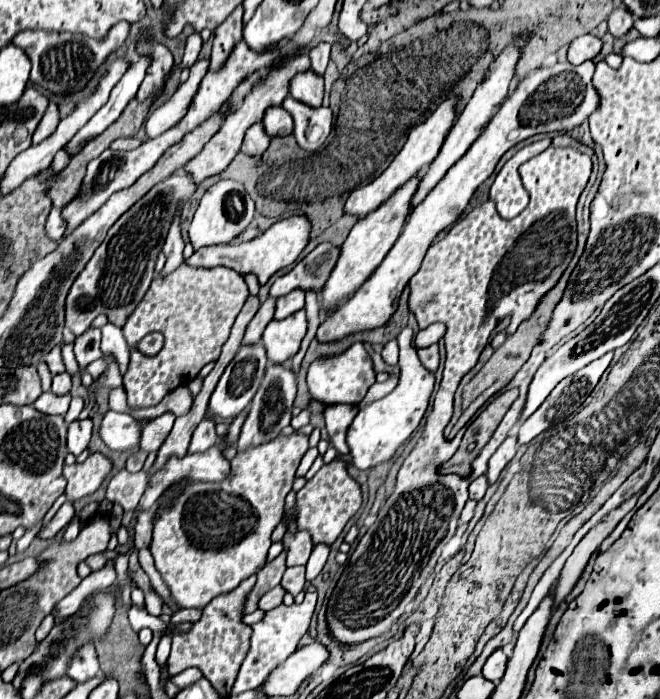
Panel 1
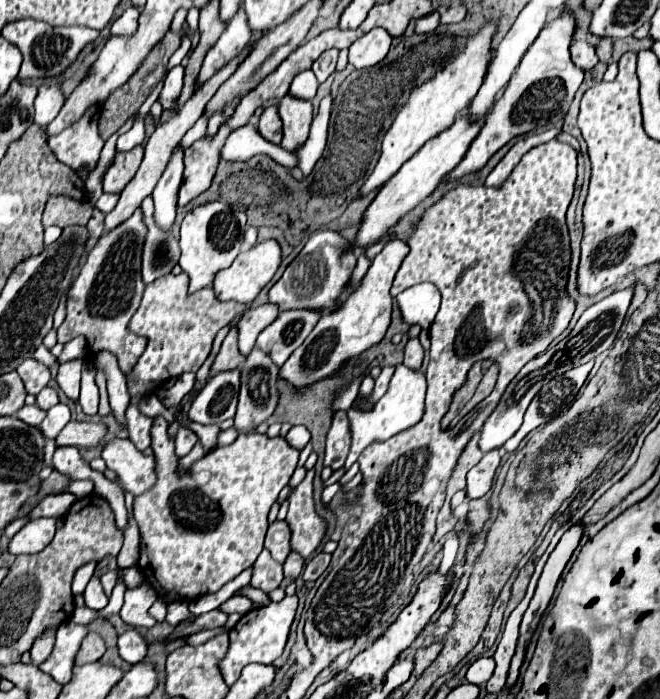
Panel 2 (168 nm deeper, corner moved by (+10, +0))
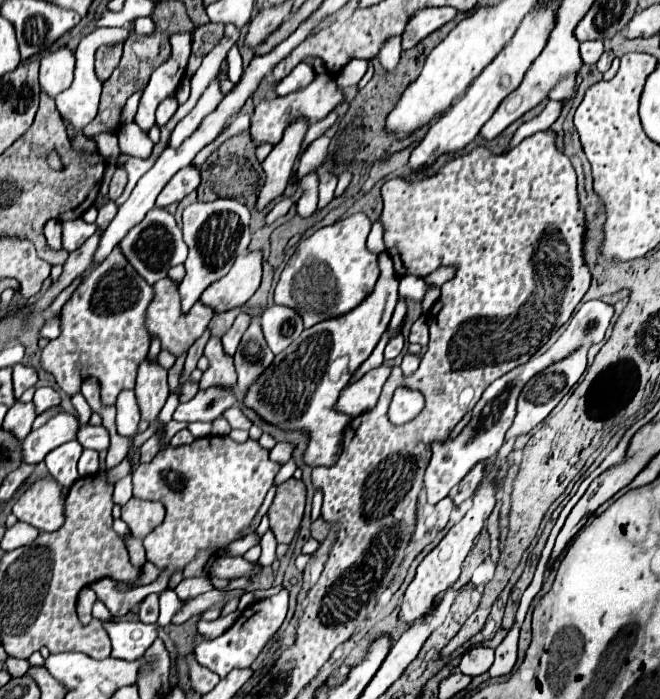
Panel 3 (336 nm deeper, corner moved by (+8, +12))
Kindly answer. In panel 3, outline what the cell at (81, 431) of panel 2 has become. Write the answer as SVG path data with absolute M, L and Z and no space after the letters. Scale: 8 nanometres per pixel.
M59 412L39 430L31 430L23 442L23 460L27 464L41 462L53 448L75 440L79 430L79 420L73 414Z

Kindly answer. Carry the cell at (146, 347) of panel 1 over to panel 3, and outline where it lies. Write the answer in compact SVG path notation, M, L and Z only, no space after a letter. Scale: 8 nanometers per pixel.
M119 246L107 260L87 272L87 280L77 286L61 312L61 336L51 340L41 354L41 368L51 372L65 394L75 394L89 376L101 384L103 404L115 404L123 388L135 388L137 368L147 358L151 336L145 328L145 308L153 298L153 288L131 268Z

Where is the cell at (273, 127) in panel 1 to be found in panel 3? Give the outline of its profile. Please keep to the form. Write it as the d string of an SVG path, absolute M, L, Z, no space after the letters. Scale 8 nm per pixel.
M317 72L317 78L315 78L315 82L311 82L307 86L307 92L291 92L287 96L279 96L279 98L259 102L255 106L255 114L251 118L251 138L255 140L255 144L261 144L261 142L277 144L281 140L283 130L287 128L287 124L291 120L295 120L297 116L307 112L309 120L321 120L341 102L343 102L343 92L337 88L337 84L329 82L325 72Z

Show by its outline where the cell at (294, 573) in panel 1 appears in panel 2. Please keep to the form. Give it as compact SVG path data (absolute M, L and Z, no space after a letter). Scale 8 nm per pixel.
M264 548L259 554L259 558L253 564L253 574L249 580L251 588L259 588L263 592L271 592L275 588L279 588L283 580L283 568L279 562L275 562L271 558L270 552Z

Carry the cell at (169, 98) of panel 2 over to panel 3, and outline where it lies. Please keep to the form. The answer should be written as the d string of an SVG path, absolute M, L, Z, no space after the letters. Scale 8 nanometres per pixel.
M175 94L167 96L167 98L159 104L159 108L157 108L157 124L163 126L163 124L175 114L177 108L179 108L179 104L177 104L177 96L175 96Z

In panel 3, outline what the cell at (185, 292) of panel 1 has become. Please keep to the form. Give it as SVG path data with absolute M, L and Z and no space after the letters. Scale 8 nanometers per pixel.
M169 276L159 280L157 284L153 284L153 300L145 312L145 324L147 324L151 338L161 340L161 350L167 350L175 356L183 356L193 346L193 342L207 330L207 324L211 322L211 318L215 314L211 312L211 308L207 308L207 304L197 300L191 306L191 312L187 312L187 316L183 316L183 308L179 304L179 290L177 288L179 288L179 282L171 280Z

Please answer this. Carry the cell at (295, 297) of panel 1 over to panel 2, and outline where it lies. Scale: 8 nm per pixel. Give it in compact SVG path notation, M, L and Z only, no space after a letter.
M263 304L263 306L257 306L257 308L251 308L237 324L237 346L239 346L239 352L243 356L247 356L253 346L255 346L255 340L259 336L259 332L269 326L275 318L277 318L277 308L273 308L273 304Z

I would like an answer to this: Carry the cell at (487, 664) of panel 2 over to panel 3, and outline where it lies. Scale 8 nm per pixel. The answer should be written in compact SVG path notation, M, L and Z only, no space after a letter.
M475 646L461 658L459 670L469 676L479 676L479 674L487 672L491 668L491 664L493 664L493 650L485 648L485 646Z

